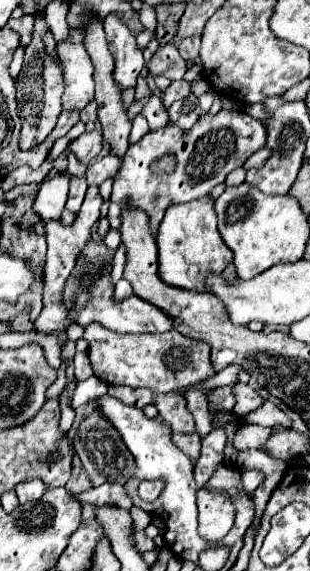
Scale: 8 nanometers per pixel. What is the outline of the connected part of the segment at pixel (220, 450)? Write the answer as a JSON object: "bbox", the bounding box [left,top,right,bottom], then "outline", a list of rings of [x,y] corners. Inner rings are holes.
{"bbox":[194,429,226,489],"outline":[[[214,429],[202,439],[202,455],[194,467],[194,477],[198,487],[202,489],[206,483],[206,477],[214,475],[216,467],[224,461],[224,445],[226,445],[226,431]]]}

